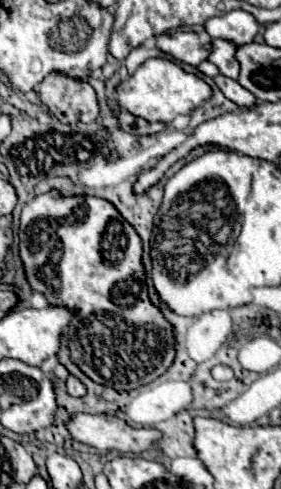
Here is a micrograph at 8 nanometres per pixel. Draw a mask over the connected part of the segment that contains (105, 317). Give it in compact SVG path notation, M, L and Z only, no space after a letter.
M57 191L33 197L31 203L27 203L23 207L21 213L21 227L19 227L19 257L23 261L25 267L25 279L29 283L29 287L37 293L41 293L47 303L51 307L67 307L73 309L73 321L69 321L67 329L65 329L65 337L67 337L67 347L69 347L69 357L71 361L95 383L105 385L105 387L113 387L117 391L131 391L137 387L143 387L151 381L155 381L161 373L165 373L169 369L169 365L173 363L175 357L175 349L173 349L173 333L171 333L171 325L163 319L161 311L151 305L149 295L147 295L147 285L145 285L145 271L143 271L143 263L141 263L141 239L135 233L135 229L119 215L119 211L105 199L99 197L61 197Z

